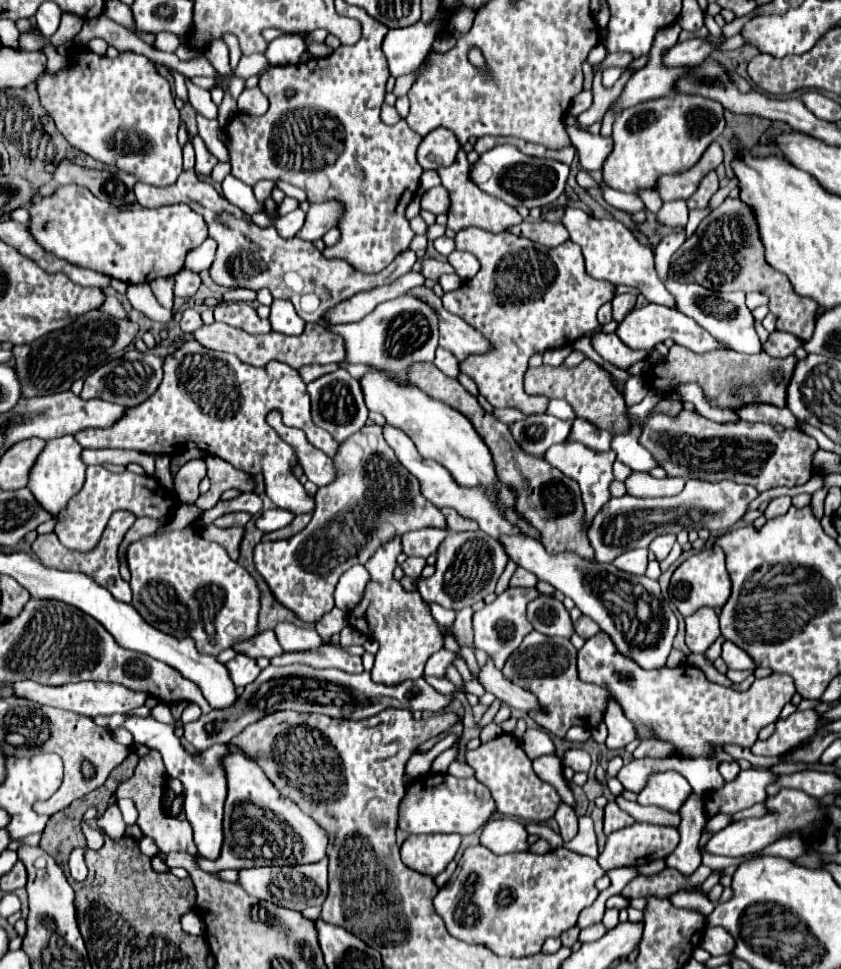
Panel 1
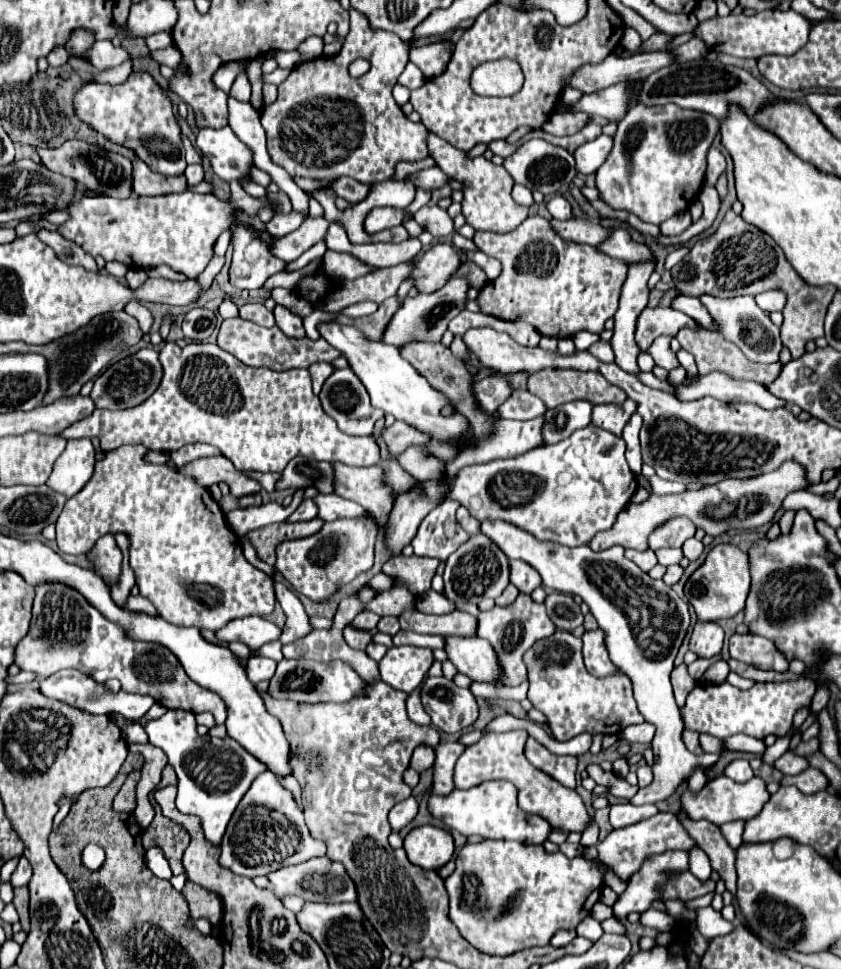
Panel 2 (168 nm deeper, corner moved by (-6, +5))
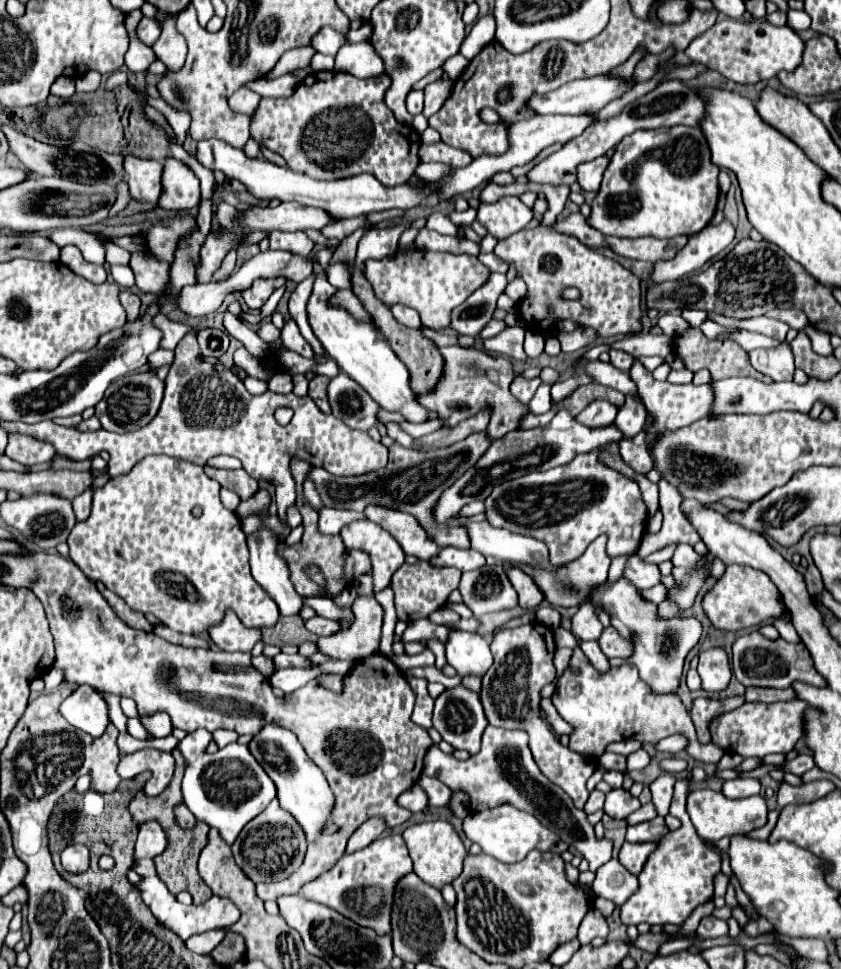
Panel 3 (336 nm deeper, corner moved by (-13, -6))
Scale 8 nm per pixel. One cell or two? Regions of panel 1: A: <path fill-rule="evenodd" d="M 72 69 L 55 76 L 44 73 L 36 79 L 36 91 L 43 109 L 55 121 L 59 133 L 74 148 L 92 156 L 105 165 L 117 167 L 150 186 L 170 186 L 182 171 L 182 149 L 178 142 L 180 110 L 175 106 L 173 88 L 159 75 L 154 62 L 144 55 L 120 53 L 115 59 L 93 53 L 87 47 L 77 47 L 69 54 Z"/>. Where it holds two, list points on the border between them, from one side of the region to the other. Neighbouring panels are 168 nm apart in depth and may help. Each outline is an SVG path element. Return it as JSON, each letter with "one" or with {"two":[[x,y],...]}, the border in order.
{"A":"one"}

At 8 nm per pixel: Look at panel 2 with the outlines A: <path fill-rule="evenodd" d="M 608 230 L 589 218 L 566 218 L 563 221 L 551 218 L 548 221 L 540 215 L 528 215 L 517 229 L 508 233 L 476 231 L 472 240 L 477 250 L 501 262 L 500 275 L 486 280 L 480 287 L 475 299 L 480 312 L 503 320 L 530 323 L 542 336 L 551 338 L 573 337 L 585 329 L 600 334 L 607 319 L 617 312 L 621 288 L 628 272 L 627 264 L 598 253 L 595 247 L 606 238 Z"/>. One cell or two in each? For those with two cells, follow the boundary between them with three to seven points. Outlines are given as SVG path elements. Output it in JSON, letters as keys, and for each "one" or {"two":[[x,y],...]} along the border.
{"A":{"two":[[549,221],[552,230],[565,240],[590,244],[594,247]]}}

